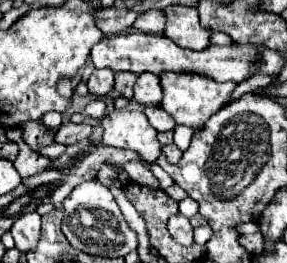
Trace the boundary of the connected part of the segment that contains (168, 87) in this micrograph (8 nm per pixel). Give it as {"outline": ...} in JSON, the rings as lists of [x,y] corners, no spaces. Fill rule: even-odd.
{"outline":[[[172,71],[160,75],[160,85],[164,91],[162,109],[166,109],[176,123],[192,127],[196,131],[202,129],[216,111],[220,111],[226,103],[230,103],[230,97],[236,89],[236,85],[232,85],[232,81],[224,83],[224,85],[216,85],[214,81],[208,81],[206,77],[192,77],[188,73],[172,73]]]}

